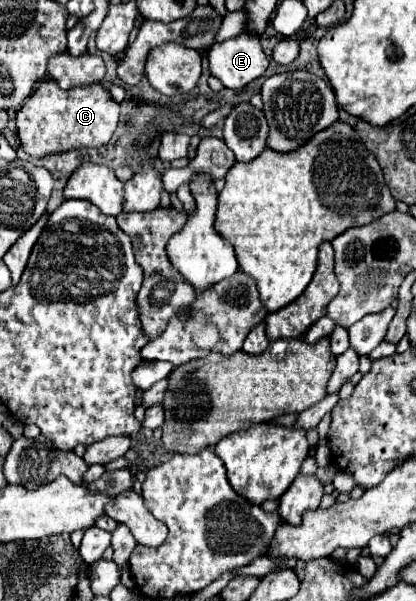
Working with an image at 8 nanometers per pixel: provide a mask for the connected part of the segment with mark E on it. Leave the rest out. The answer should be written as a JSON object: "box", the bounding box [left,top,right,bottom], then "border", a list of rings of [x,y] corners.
{"box":[208,33,268,89],"border":[[[240,33],[234,39],[214,43],[208,49],[210,73],[228,89],[244,89],[254,79],[262,77],[268,67],[268,57],[262,51],[260,39]]]}

